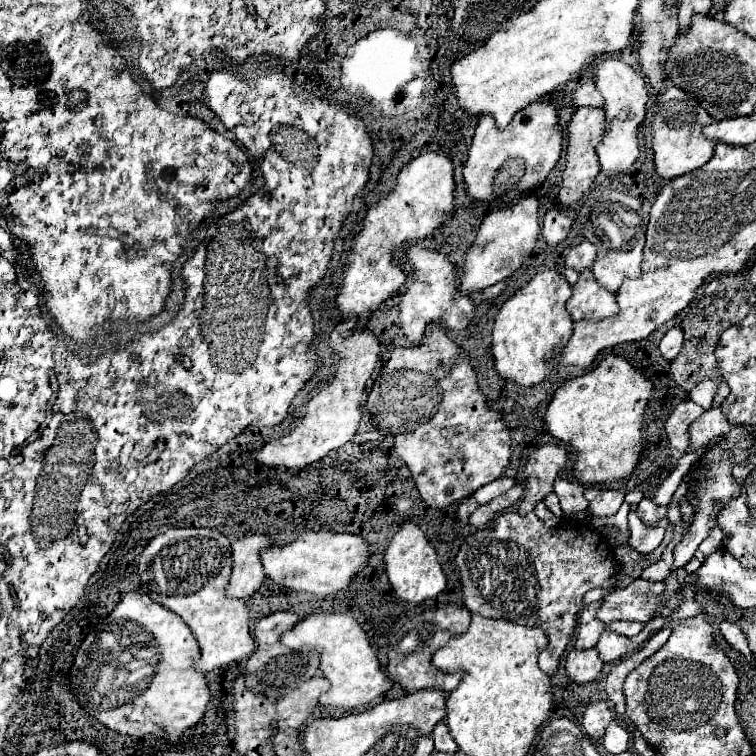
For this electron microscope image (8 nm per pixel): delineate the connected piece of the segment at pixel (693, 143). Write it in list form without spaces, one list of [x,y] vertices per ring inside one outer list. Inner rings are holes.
[[[669,87],[659,95],[659,109],[655,111],[651,129],[653,129],[653,161],[655,161],[655,171],[663,179],[675,179],[681,175],[687,175],[701,165],[705,165],[711,159],[713,145],[715,141],[707,141],[701,133],[701,127],[709,125],[711,117],[709,113],[683,89],[679,87]]]

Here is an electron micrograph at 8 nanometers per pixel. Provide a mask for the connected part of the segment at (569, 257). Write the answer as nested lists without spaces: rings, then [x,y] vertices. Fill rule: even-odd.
[[[581,241],[579,245],[573,245],[567,255],[565,255],[565,265],[573,267],[575,271],[581,271],[581,269],[589,269],[591,263],[595,261],[595,245],[589,243],[589,241]]]

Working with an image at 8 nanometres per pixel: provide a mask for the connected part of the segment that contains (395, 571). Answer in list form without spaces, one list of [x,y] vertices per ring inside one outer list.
[[[411,521],[403,523],[399,531],[389,539],[387,549],[385,549],[385,571],[397,597],[401,597],[403,601],[411,601],[411,603],[435,599],[441,591],[445,591],[445,585],[447,585],[447,579],[437,561],[435,549],[429,545],[425,533]]]

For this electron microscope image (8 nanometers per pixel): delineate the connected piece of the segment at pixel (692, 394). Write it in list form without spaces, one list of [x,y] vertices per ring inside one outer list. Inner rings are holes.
[[[703,379],[701,383],[697,383],[691,391],[689,391],[689,399],[697,405],[701,405],[703,409],[709,409],[713,403],[713,397],[717,393],[717,383],[713,383],[713,379]]]

